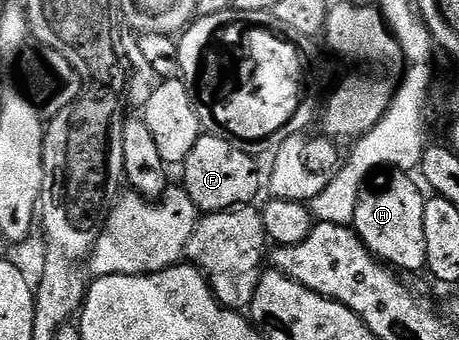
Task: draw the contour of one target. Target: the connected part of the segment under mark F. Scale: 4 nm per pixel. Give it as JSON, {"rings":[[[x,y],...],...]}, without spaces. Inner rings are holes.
{"rings":[[[204,133],[184,158],[182,186],[201,212],[231,211],[251,204],[252,198],[262,191],[262,177],[260,181],[256,163],[257,160],[244,152],[241,146],[231,144],[222,137]]]}

